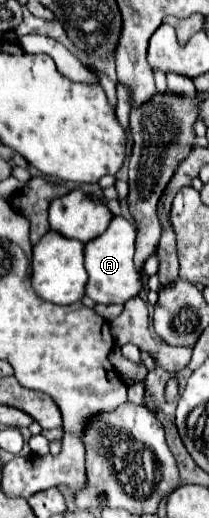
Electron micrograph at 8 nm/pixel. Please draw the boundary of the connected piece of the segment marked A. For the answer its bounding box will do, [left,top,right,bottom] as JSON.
[85,217,143,303]

